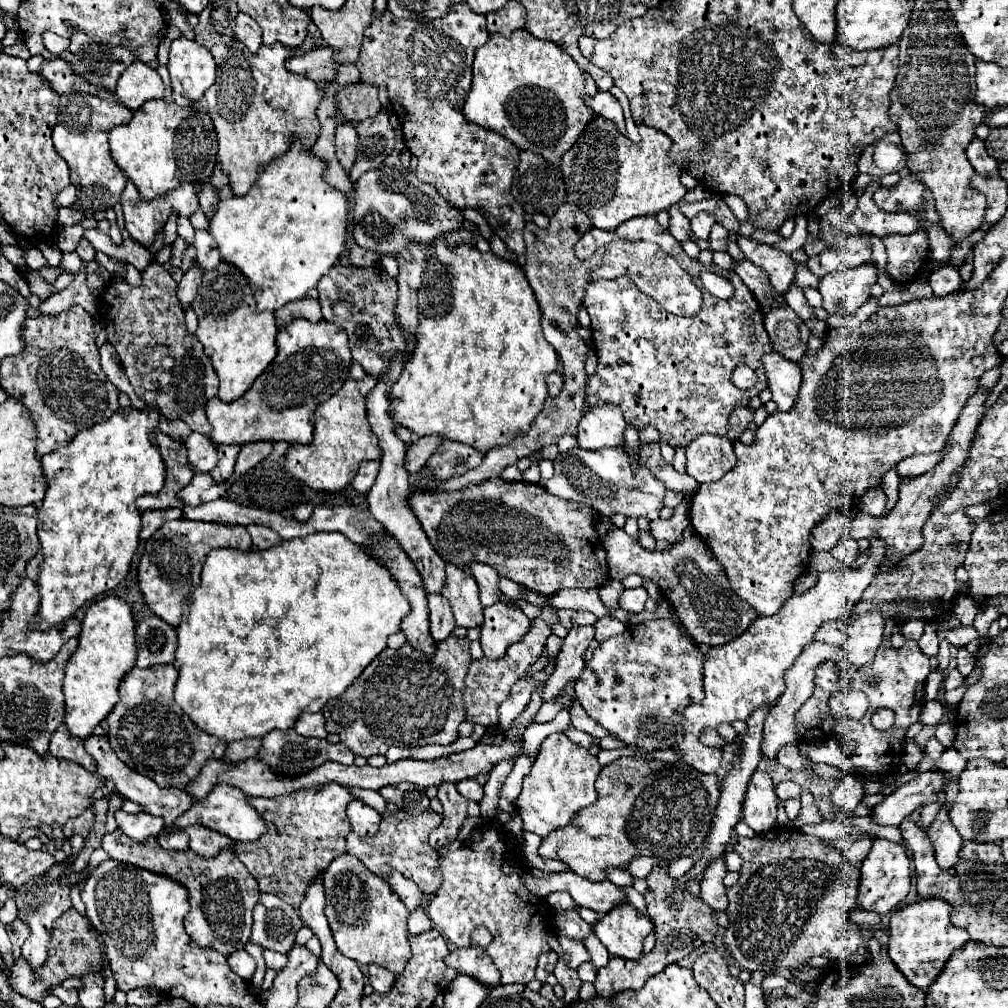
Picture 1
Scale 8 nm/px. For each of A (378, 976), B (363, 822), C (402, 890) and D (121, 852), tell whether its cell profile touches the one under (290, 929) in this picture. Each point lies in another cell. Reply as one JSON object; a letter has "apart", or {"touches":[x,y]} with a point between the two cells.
{"A":"apart","B":"apart","C":"apart","D":{"touches":[252,916]}}

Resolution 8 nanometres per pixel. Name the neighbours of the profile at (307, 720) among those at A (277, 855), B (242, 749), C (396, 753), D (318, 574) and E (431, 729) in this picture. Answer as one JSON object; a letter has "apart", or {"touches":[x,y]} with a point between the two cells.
{"A":"apart","B":"apart","C":"apart","D":{"touches":[302,713]},"E":{"touches":[324,722]}}

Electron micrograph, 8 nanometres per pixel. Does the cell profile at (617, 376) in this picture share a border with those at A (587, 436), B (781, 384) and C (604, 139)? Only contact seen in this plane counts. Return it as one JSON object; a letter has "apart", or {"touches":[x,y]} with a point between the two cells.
{"A":{"touches":[612,404]},"B":{"touches":[763,368]},"C":{"touches":[608,230]}}

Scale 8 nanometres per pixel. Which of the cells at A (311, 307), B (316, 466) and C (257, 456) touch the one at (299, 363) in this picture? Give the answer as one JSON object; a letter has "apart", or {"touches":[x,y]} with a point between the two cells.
{"A":{"touches":[303,319]},"B":{"touches":[313,416]},"C":{"touches":[257,441]}}

